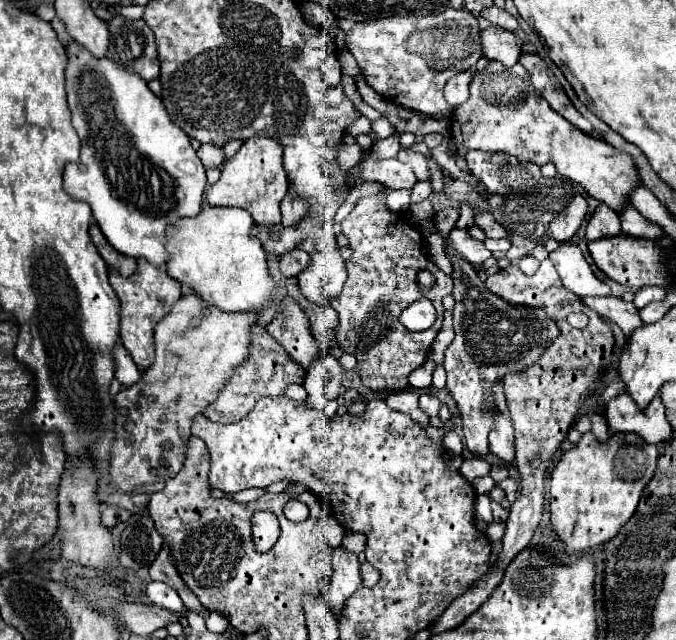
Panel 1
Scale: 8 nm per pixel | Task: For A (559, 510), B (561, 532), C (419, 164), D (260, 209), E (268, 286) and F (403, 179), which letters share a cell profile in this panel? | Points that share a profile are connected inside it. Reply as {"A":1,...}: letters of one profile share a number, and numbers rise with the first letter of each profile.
{"A":1,"B":1,"C":2,"D":3,"E":4,"F":5}

